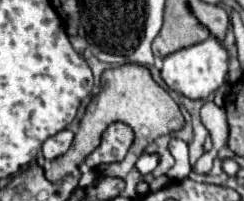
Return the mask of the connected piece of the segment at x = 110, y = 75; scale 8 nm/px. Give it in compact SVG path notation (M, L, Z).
M123 64L119 68L109 68L101 76L101 90L91 98L91 102L89 102L89 106L87 106L87 110L85 110L85 114L83 114L83 118L79 122L79 130L77 130L77 134L73 138L73 144L71 144L69 152L65 156L59 156L52 161L48 170L45 170L46 178L51 182L59 182L66 175L79 170L78 167L84 162L85 156L91 154L99 146L99 138L101 138L103 130L111 122L129 124L133 128L133 132L135 132L135 142L133 142L126 157L121 162L102 164L95 171L98 176L125 179L127 174L134 168L137 158L145 152L147 144L151 144L155 138L159 138L163 134L179 130L185 120L183 120L183 116L179 112L179 106L169 96L169 92L153 80L149 68L139 66L139 64Z

